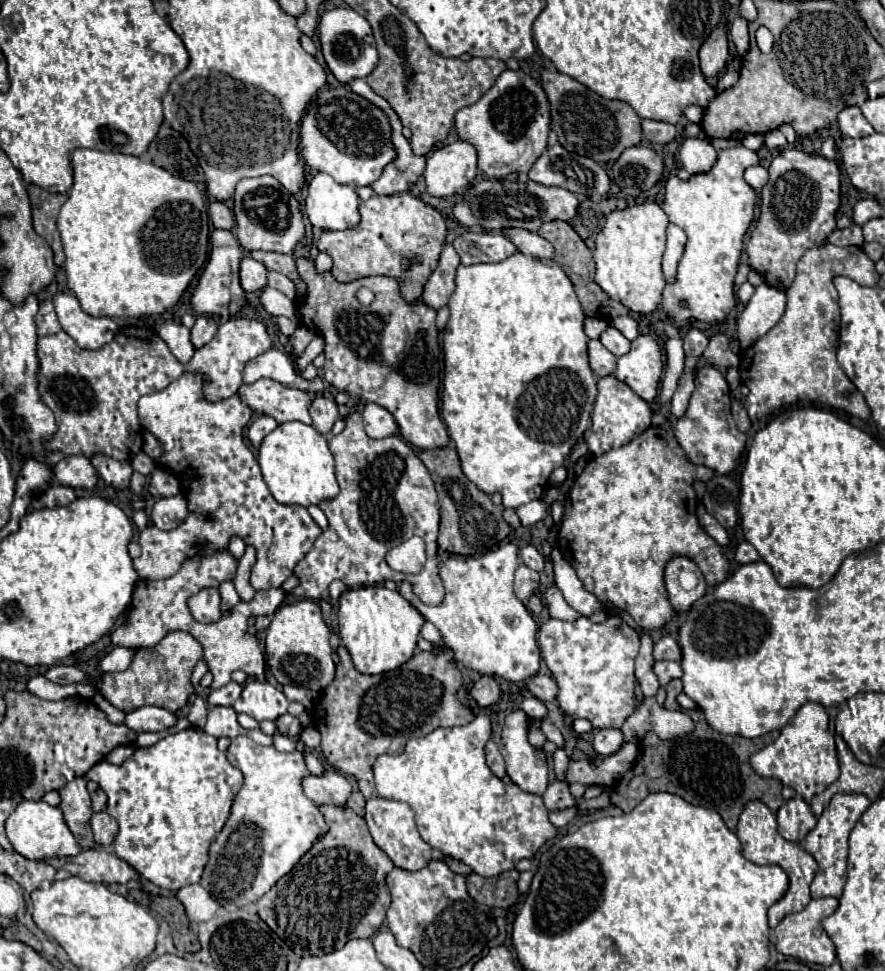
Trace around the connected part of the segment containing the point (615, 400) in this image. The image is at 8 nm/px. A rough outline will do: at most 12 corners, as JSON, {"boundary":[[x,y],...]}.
{"boundary":[[613,375],[597,381],[591,457],[651,427],[651,405]]}

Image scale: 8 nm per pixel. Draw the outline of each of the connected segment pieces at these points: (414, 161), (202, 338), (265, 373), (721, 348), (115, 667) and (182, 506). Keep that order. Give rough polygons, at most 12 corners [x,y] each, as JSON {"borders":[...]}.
{"borders":[[[365,83],[351,89],[389,117],[397,157],[371,187],[379,195],[409,191],[425,173],[393,107]],[[198,316],[191,342],[200,349],[213,339],[218,326],[211,317]],[[281,347],[251,359],[245,383],[269,377],[287,387],[321,393],[323,381],[295,373]],[[721,331],[709,337],[703,351],[717,369],[739,367],[739,355],[731,351]],[[113,647],[97,669],[125,671],[131,665],[133,649]],[[183,495],[155,501],[151,521],[171,531],[187,517]]]}

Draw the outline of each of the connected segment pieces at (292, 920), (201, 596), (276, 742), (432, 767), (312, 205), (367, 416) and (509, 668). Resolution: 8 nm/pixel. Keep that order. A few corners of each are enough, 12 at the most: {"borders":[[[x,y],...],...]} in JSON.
{"borders":[[[347,805],[255,905],[295,955],[373,937],[393,861]],[[219,589],[191,597],[191,613],[201,623],[221,619]],[[276,733],[273,745],[279,752],[295,751],[295,742],[287,735]],[[489,717],[373,765],[423,841],[481,877],[557,829],[491,773]],[[317,173],[305,213],[313,227],[343,231],[359,223],[353,187]],[[377,405],[363,409],[365,431],[383,439],[399,431],[393,415]],[[513,543],[438,566],[439,605],[399,593],[459,663],[537,673],[537,623],[513,593]]]}

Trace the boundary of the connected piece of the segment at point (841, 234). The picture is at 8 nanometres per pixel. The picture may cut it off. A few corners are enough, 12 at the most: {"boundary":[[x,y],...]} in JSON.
{"boundary":[[859,225],[837,229],[829,235],[833,245],[863,245]]}

